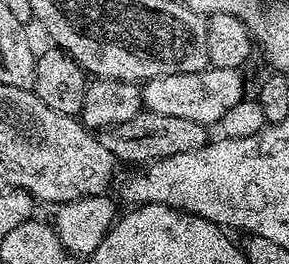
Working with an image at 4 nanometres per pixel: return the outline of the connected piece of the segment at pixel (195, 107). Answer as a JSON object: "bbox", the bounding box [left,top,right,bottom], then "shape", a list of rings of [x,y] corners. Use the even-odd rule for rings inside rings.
{"bbox":[142,68,245,126],"shape":[[[212,68],[193,74],[169,74],[158,76],[142,85],[143,107],[153,114],[165,114],[169,118],[189,118],[208,126],[218,125],[221,118],[232,106],[237,106],[245,98],[243,75],[238,68]]]}

